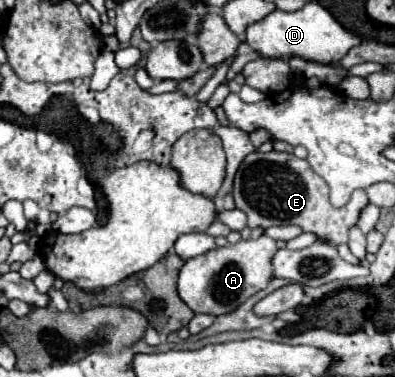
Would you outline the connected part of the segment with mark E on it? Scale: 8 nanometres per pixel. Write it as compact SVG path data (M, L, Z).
M253 151L243 159L235 175L233 199L237 209L247 213L251 229L255 227L267 229L273 225L293 223L299 225L303 231L313 231L319 239L327 239L331 245L347 243L349 229L357 225L363 207L369 203L367 193L363 189L357 189L345 207L335 209L331 205L329 185L309 167L309 163L291 153L279 153L279 151L271 153Z

